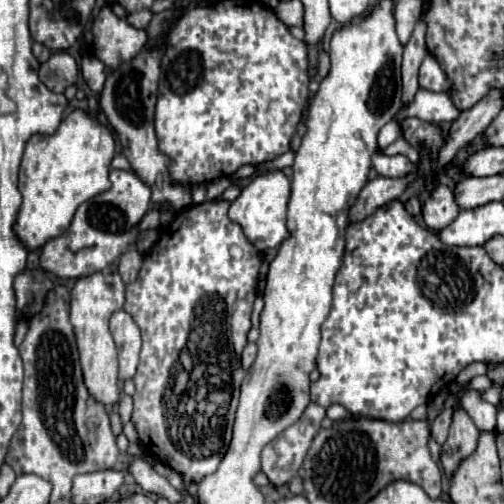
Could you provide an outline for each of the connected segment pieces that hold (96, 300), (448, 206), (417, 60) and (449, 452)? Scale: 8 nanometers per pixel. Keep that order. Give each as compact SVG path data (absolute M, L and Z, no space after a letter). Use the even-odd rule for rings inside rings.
M93 273L89 277L77 279L71 289L71 325L77 337L79 361L83 369L85 387L89 395L105 405L117 405L121 397L121 385L117 377L117 347L109 333L109 317L113 311L119 311L125 303L125 285L119 273Z
M437 185L427 201L423 203L423 221L431 231L441 231L447 227L459 213L453 191L445 185Z
M419 19L417 27L415 27L405 51L403 51L403 63L401 63L401 79L403 79L401 101L403 101L403 105L409 105L413 101L413 97L415 97L415 93L419 91L417 71L419 71L419 65L421 65L425 55L427 55L425 23Z
M455 405L455 415L449 429L449 437L443 443L443 451L441 451L441 465L447 479L451 479L457 465L465 457L469 457L473 449L477 449L477 437L479 437L479 429L473 425L469 415L463 411L463 407Z

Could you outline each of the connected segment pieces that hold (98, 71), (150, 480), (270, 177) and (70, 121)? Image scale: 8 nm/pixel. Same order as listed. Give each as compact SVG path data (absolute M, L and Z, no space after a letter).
M85 56L81 62L81 72L85 83L95 91L101 93L105 85L106 72L103 71L103 63L94 56Z
M135 457L135 461L131 463L129 471L133 473L135 481L141 485L141 488L145 492L154 493L159 497L165 497L171 503L183 501L183 495L165 477L161 477L143 457Z
M267 171L255 177L249 185L241 189L241 195L229 207L229 219L239 223L245 237L259 249L265 251L269 247L279 247L283 239L289 237L287 231L287 203L289 203L289 179L283 171Z
M83 111L69 113L53 135L33 135L27 141L19 169L23 203L13 225L17 239L27 251L35 251L67 231L77 207L109 189L109 163L113 155L115 139L111 131Z

